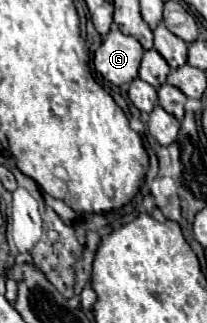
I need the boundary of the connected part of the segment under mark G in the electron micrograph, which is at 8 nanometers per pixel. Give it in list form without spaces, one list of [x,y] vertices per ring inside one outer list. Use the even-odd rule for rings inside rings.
[[[117,27],[109,31],[101,47],[95,51],[95,69],[113,85],[131,83],[137,77],[143,47],[137,39],[123,35]]]

